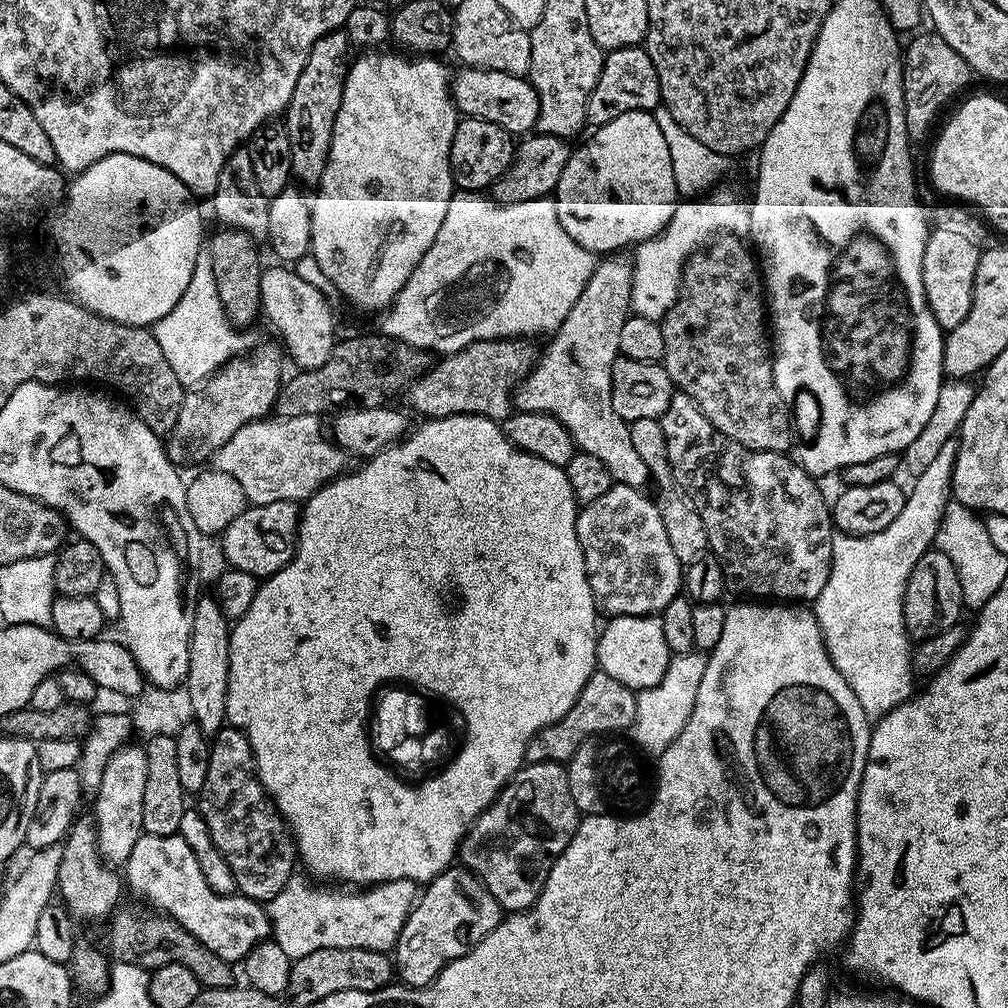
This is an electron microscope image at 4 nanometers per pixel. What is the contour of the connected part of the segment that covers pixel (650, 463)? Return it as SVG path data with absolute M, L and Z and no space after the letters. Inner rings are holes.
M638 418L629 423L628 429L630 442L634 442L634 450L638 450L642 462L646 462L654 488L656 484L654 503L660 511L662 526L666 526L666 538L670 538L670 547L674 550L674 554L678 554L681 565L686 566L690 562L698 562L698 558L709 555L710 552L706 526L702 526L702 514L698 514L694 502L684 493L682 486L678 486L670 470L670 462L666 458L666 434L662 434L659 420Z

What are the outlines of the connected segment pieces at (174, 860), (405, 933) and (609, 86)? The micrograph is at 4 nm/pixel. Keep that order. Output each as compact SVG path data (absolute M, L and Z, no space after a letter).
M142 834L138 842L134 842L134 850L130 850L130 858L122 865L122 876L126 881L126 888L136 896L149 900L157 913L168 916L171 920L177 920L206 950L214 950L218 958L229 962L240 962L254 946L258 946L261 940L267 940L272 935L271 922L268 920L267 907L259 900L251 900L249 896L233 894L223 896L206 883L205 876L198 866L198 858L194 858L194 850L186 846L186 838L178 834L175 836L159 836L158 834Z
M449 866L419 893L394 949L394 972L399 983L425 988L447 964L465 956L500 925L499 899L476 874L463 866Z
M643 47L613 48L604 57L598 82L588 99L588 124L592 126L614 122L618 114L652 112L661 107L658 70L650 62L650 54Z

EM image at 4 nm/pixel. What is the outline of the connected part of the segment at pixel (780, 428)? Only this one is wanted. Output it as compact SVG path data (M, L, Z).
M732 234L721 235L719 238L713 239L707 246L693 252L685 260L680 274L680 295L677 296L674 306L670 306L670 310L665 314L660 324L662 334L666 338L666 350L664 351L662 363L666 374L670 374L673 389L685 392L702 410L702 414L706 414L706 418L710 418L710 422L714 427L722 434L726 434L726 438L734 438L734 442L759 452L782 452L788 454L794 448L794 416L790 411L790 405L782 398L772 373L772 357L774 352L770 347L770 328L766 323L766 285L762 279L761 265L754 255L753 249L747 243L744 245L740 240L743 239L737 238Z

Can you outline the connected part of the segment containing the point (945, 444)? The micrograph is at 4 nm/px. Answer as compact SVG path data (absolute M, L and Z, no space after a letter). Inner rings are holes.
M952 378L941 383L938 390L938 403L930 413L930 419L922 426L918 438L910 442L902 453L903 471L912 476L920 476L907 493L904 509L890 526L881 532L869 536L846 536L836 534L832 537L832 569L822 594L814 602L816 620L824 635L824 645L828 648L830 658L836 669L846 678L850 690L858 698L862 710L870 718L879 718L894 710L903 700L913 695L912 648L908 639L910 633L904 624L904 591L910 578L910 570L922 558L922 554L933 547L936 531L940 528L940 520L944 517L944 508L950 503L952 491L952 471L956 465L958 447L954 437L959 433L962 422L966 418L966 410L970 410L970 402L974 402L977 385L968 378Z

